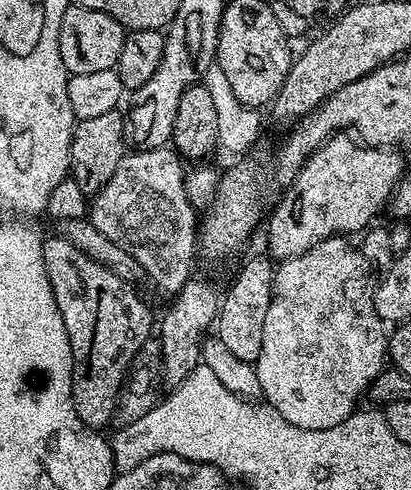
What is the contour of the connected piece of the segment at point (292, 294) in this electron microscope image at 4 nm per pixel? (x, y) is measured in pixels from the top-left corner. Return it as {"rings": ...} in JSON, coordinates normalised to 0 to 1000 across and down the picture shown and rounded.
{"rings":[[[842,484],[779,492],[779,500],[769,500],[769,508],[749,508],[749,516],[740,516],[730,524],[684,531],[667,557],[667,604],[652,622],[652,647],[642,647],[642,704],[633,704],[633,729],[623,743],[637,788],[635,812],[669,839],[676,839],[691,851],[691,859],[701,859],[730,876],[808,876],[808,867],[827,867],[837,861],[844,851],[861,845],[866,833],[878,824],[871,820],[886,814],[910,784],[912,769],[944,741],[944,676],[910,629],[915,569],[900,563],[905,543],[881,522],[878,510],[864,498],[859,504],[852,494],[854,490]]]}

